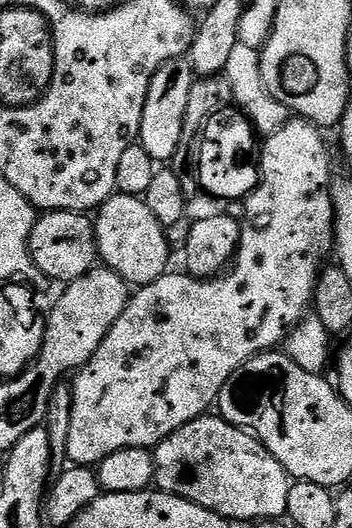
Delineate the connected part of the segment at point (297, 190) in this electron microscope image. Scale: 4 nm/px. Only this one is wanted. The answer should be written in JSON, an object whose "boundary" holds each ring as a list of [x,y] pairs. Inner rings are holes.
{"boundary":[[[290,120],[283,128],[279,128],[264,139],[259,150],[260,182],[253,193],[244,199],[245,218],[243,217],[241,227],[241,239],[237,245],[237,253],[234,254],[228,269],[212,278],[194,278],[188,272],[180,272],[181,274],[166,272],[154,282],[148,282],[140,287],[130,297],[126,310],[107,332],[106,338],[99,344],[98,350],[94,352],[89,362],[76,371],[73,379],[77,379],[71,382],[73,407],[71,408],[71,436],[67,436],[67,452],[72,465],[93,468],[103,460],[107,460],[107,456],[120,450],[156,448],[160,442],[175,433],[183,424],[191,424],[191,420],[208,415],[214,409],[219,392],[223,384],[227,384],[229,377],[249,358],[280,347],[286,335],[310,313],[317,279],[321,277],[323,263],[326,261],[324,258],[334,253],[334,209],[329,189],[331,175],[335,169],[329,163],[329,150],[325,147],[325,138],[321,134],[324,133],[311,122]]]}

